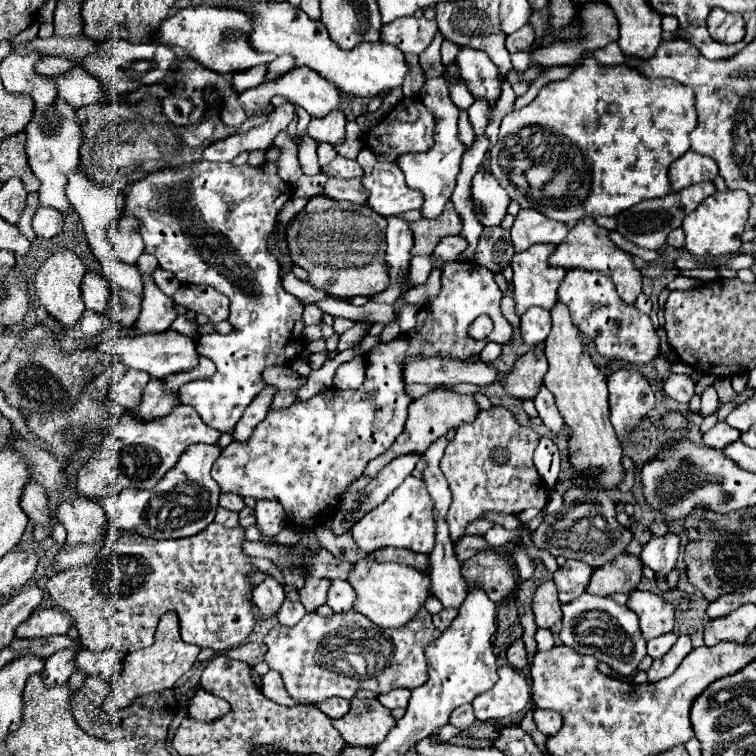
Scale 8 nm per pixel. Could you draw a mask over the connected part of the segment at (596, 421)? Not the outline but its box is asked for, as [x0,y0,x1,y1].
[544,305,624,487]

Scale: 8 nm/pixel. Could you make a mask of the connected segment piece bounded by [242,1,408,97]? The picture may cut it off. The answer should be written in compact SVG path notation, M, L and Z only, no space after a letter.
M288 1L284 3L256 3L250 7L242 7L244 13L250 15L254 31L250 35L250 45L262 53L274 55L292 55L296 65L308 65L318 71L324 79L332 81L338 89L352 93L356 97L376 97L386 91L402 85L406 75L404 53L388 43L360 43L352 51L342 51L328 35L326 27L320 21L310 21L302 9L292 7Z

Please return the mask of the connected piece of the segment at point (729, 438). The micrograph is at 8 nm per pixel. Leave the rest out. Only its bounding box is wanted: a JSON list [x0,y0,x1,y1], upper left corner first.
[702,423,740,449]

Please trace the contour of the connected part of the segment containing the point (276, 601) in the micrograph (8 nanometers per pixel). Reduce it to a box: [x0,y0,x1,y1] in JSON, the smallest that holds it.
[252,577,284,621]

